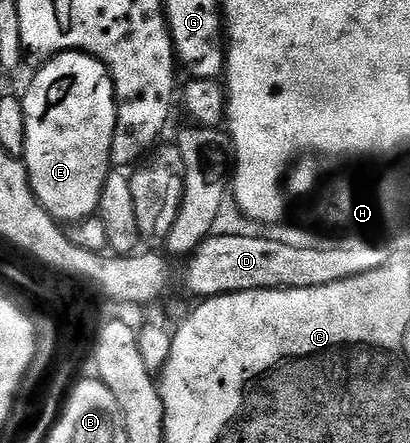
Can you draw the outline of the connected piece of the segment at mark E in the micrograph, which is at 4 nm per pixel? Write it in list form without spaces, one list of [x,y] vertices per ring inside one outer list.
[[[69,50],[48,58],[22,94],[23,160],[37,201],[61,223],[94,216],[109,174],[117,126],[116,85],[97,57]]]

